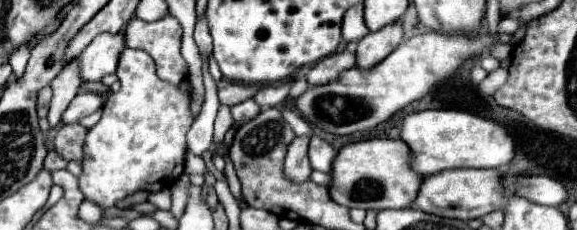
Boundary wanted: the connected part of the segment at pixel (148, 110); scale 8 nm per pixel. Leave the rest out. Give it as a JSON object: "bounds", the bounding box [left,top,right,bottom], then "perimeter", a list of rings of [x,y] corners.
{"bounds":[78,48,194,206],"perimeter":[[[126,48],[122,52],[120,64],[118,64],[118,80],[122,84],[120,92],[110,94],[102,108],[102,118],[96,126],[92,126],[84,140],[84,160],[82,160],[82,174],[78,176],[80,192],[100,204],[100,206],[114,206],[118,200],[138,192],[138,190],[150,190],[154,184],[154,192],[170,188],[184,172],[186,164],[186,132],[190,130],[194,118],[188,114],[188,102],[190,94],[182,92],[178,86],[172,86],[170,82],[164,82],[156,74],[156,64],[144,50],[132,50]]]}

